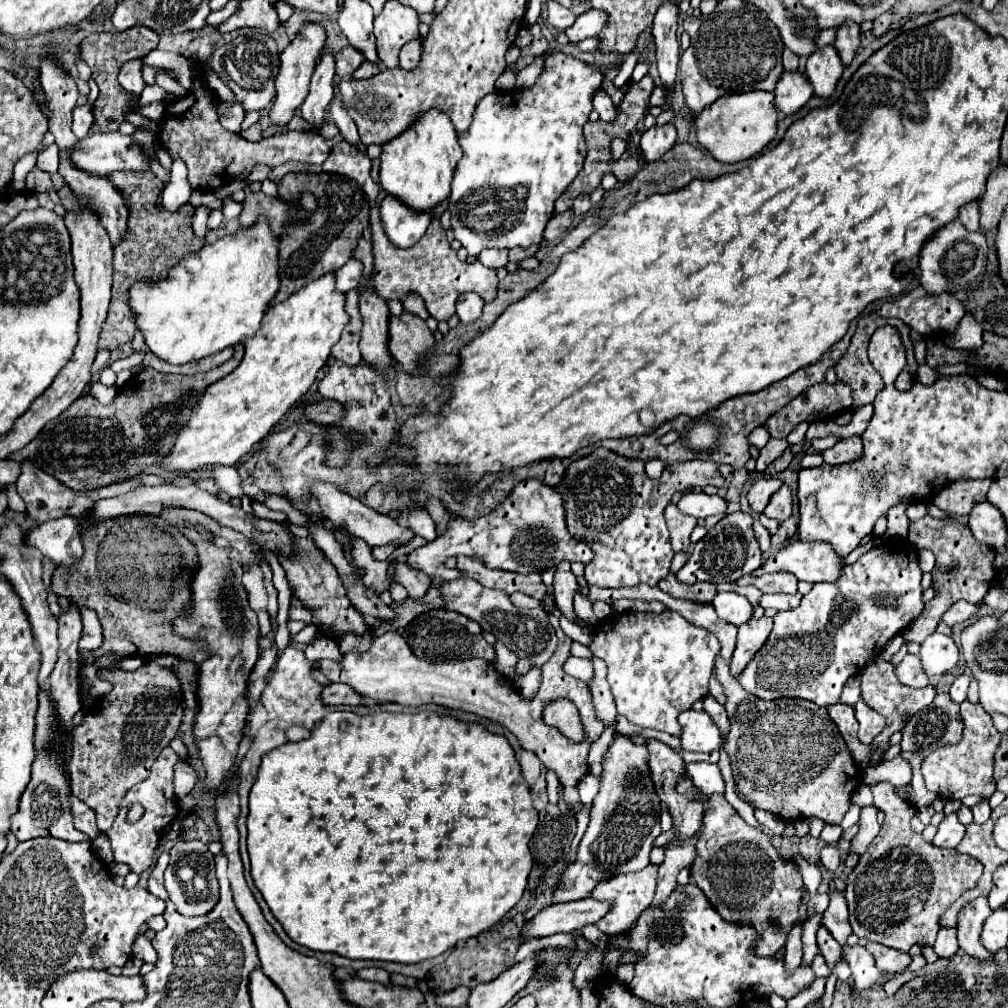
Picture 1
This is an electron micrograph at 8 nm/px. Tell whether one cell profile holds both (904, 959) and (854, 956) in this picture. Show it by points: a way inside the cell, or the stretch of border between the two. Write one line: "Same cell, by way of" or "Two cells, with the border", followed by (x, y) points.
Two cells, with the border (864, 943), (865, 948), (872, 954), (878, 969), (891, 976), (896, 976)

